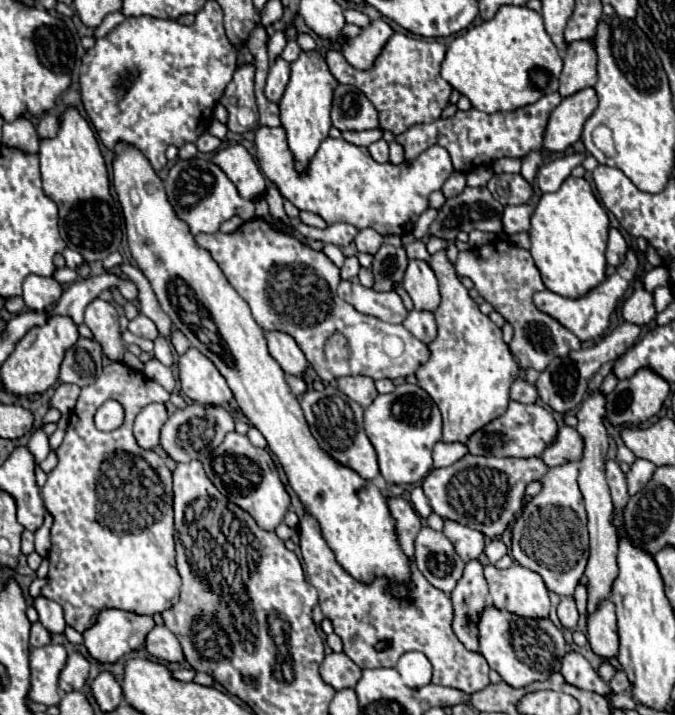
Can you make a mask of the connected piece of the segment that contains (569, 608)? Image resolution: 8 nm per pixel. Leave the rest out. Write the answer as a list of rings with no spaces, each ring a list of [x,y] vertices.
[[[562,598],[558,604],[558,618],[564,628],[576,628],[578,622],[578,610],[574,604],[574,598]]]

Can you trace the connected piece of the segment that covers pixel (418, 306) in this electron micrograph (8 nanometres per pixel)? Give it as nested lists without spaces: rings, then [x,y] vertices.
[[[410,260],[402,284],[414,302],[414,310],[436,312],[440,304],[438,280],[424,260]]]

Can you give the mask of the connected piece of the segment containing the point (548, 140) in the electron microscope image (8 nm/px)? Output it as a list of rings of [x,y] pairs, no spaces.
[[[582,88],[576,94],[564,98],[550,114],[544,134],[544,148],[552,152],[564,152],[568,146],[578,142],[582,126],[596,106],[598,96],[594,88]]]

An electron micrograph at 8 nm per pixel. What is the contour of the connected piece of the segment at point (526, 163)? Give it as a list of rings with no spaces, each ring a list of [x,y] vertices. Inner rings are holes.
[[[534,151],[522,158],[520,173],[525,180],[533,185],[534,178],[539,166],[542,164],[543,157],[540,151]]]

